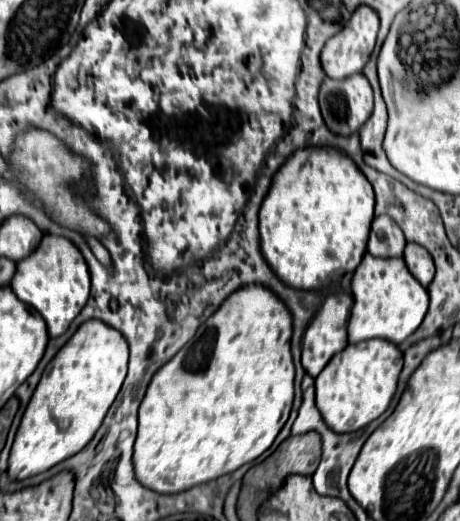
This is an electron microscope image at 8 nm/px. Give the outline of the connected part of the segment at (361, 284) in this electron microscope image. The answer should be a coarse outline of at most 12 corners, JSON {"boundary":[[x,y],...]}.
{"boundary":[[366,253],[352,275],[350,343],[398,345],[428,311],[404,259]]}

